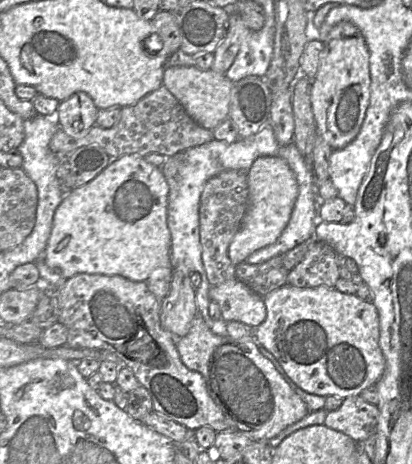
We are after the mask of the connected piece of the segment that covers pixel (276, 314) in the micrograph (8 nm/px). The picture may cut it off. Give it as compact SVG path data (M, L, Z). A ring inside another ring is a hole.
M287 284L265 295L263 301L267 311L266 319L255 328L253 337L258 345L263 346L275 357L291 380L304 391L319 396L337 396L344 399L349 396L360 395L364 389L375 385L382 377L385 370L385 358L379 345L379 315L373 303L363 301L356 294L342 293L334 287L299 288Z

